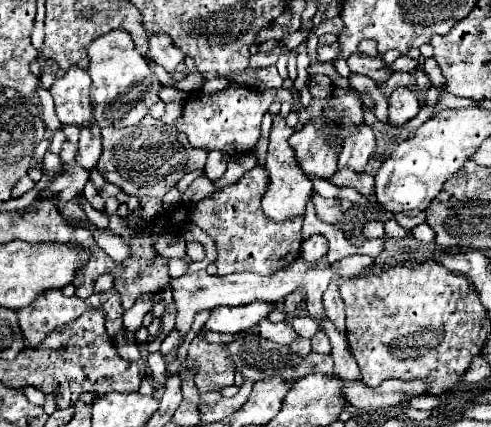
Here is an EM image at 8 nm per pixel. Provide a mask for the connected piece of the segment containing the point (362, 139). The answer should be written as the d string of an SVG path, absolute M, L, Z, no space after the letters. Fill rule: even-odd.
M362 126L354 136L350 136L340 152L340 168L352 168L354 172L362 172L368 164L368 160L376 152L376 138L370 126Z

